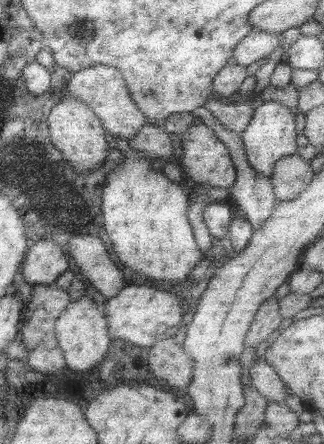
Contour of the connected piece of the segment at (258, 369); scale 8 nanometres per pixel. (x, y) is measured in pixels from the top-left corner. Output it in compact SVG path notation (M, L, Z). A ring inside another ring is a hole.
M254 357L253 366L248 369L248 374L251 388L265 398L267 403L285 403L286 388L283 387L273 368L265 361L259 361L259 358Z

